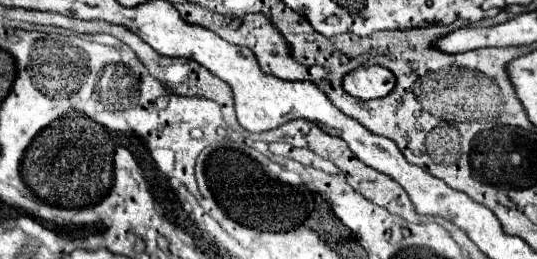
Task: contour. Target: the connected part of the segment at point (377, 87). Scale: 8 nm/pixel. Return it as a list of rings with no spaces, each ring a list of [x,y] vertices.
[[[379,65],[357,67],[345,75],[343,89],[357,99],[381,99],[395,89],[395,75]]]

